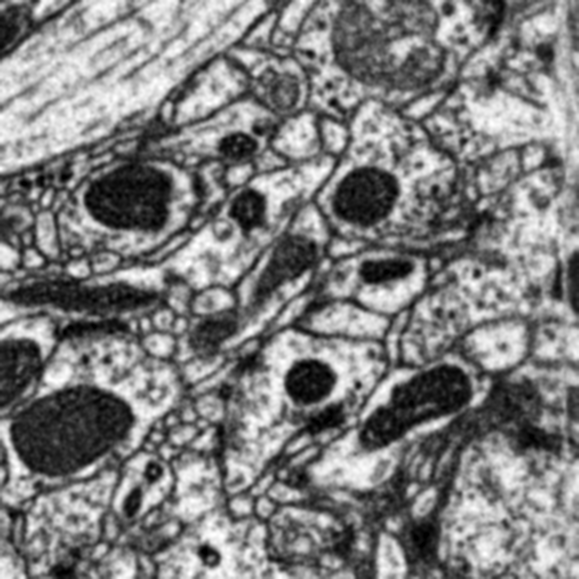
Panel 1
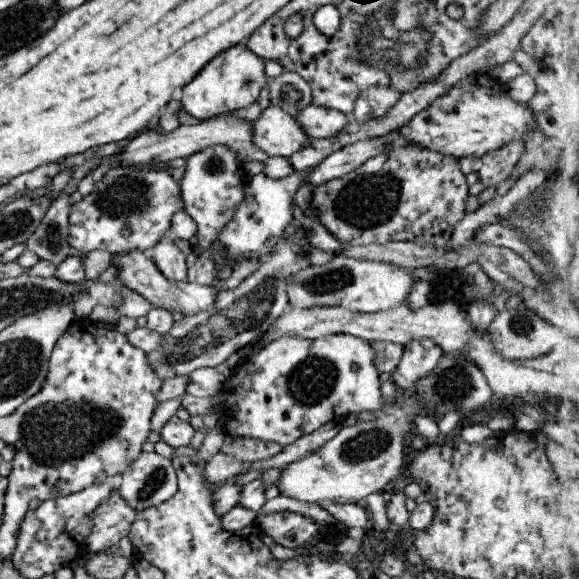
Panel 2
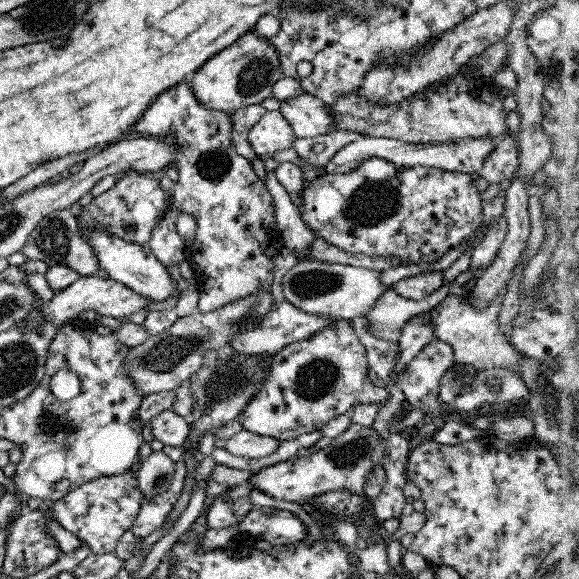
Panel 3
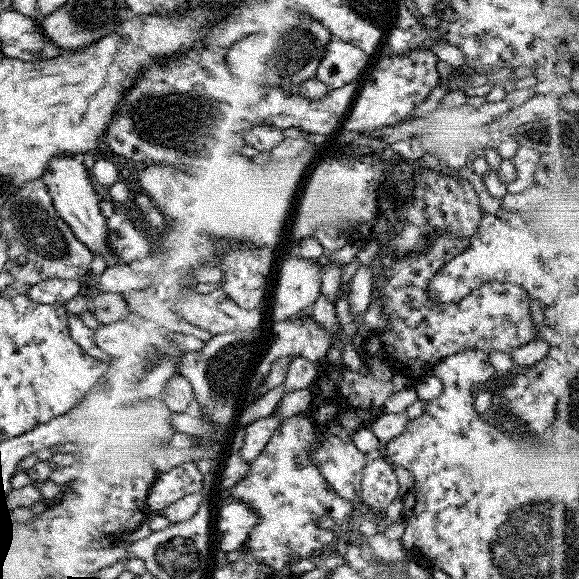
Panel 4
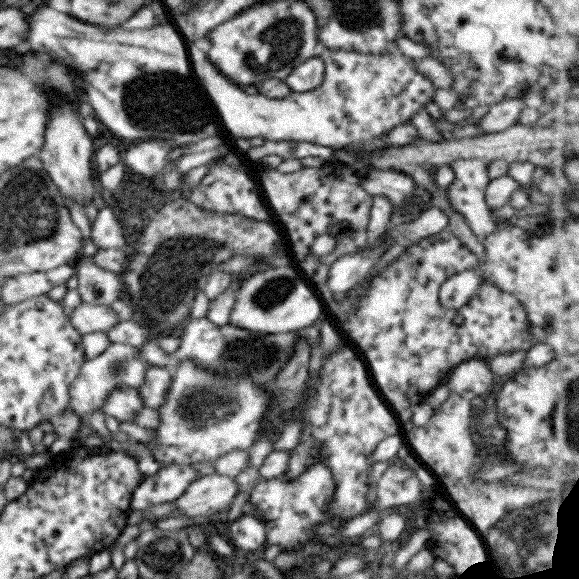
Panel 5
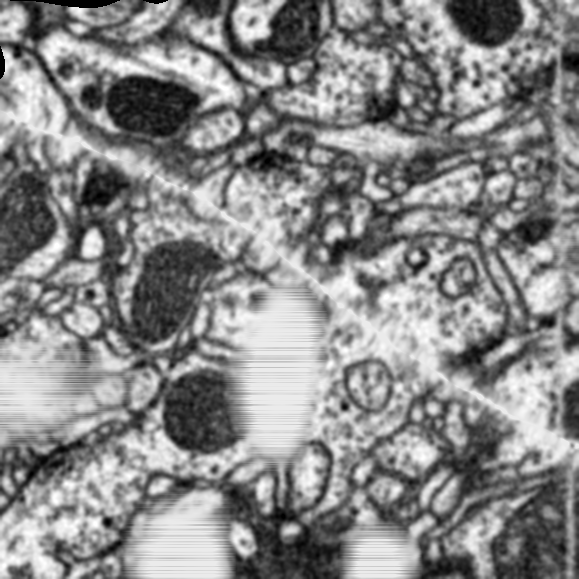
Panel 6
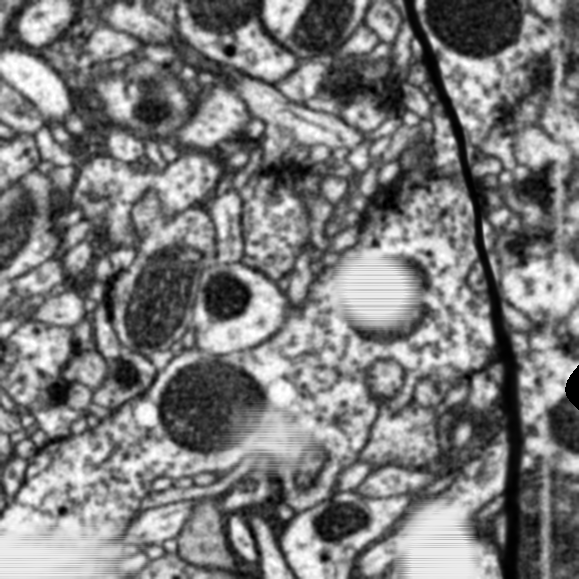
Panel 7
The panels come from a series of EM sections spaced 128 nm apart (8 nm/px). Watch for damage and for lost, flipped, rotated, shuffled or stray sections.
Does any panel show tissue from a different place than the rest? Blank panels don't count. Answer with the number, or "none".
none

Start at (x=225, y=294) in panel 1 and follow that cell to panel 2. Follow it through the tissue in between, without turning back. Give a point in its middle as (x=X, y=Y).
(x=136, y=270)

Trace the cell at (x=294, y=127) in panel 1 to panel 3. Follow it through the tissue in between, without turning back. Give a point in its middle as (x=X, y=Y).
(x=274, y=134)

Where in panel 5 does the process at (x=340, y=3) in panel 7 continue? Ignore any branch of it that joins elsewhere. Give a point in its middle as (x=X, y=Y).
(x=272, y=39)

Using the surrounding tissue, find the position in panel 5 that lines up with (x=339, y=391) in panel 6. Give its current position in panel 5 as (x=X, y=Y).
(x=348, y=380)

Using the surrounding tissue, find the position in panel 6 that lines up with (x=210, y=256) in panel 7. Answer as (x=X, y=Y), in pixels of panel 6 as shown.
(x=211, y=260)

